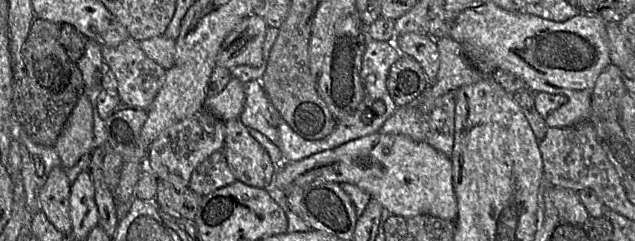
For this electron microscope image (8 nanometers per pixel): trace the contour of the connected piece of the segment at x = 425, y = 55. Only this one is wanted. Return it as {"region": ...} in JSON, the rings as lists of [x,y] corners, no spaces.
{"region":[[[406,33],[397,37],[397,50],[401,55],[413,57],[423,68],[428,86],[437,81],[439,53],[436,40],[430,35]]]}

